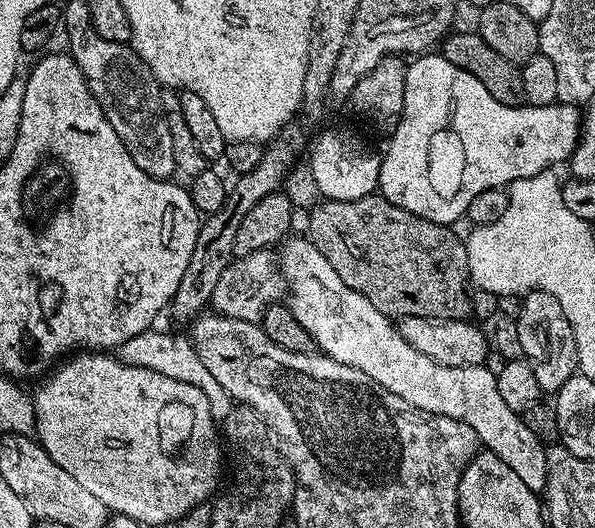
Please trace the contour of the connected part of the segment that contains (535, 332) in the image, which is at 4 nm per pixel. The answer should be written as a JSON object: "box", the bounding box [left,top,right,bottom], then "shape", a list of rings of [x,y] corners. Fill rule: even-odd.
{"box":[517,290,578,394],"shape":[[[532,290],[523,296],[522,312],[517,320],[517,337],[520,341],[522,355],[533,366],[537,384],[545,394],[555,394],[577,372],[578,358],[576,357],[576,341],[572,327],[564,309],[560,306],[560,301],[553,297],[552,293],[548,293],[546,290]]]}

